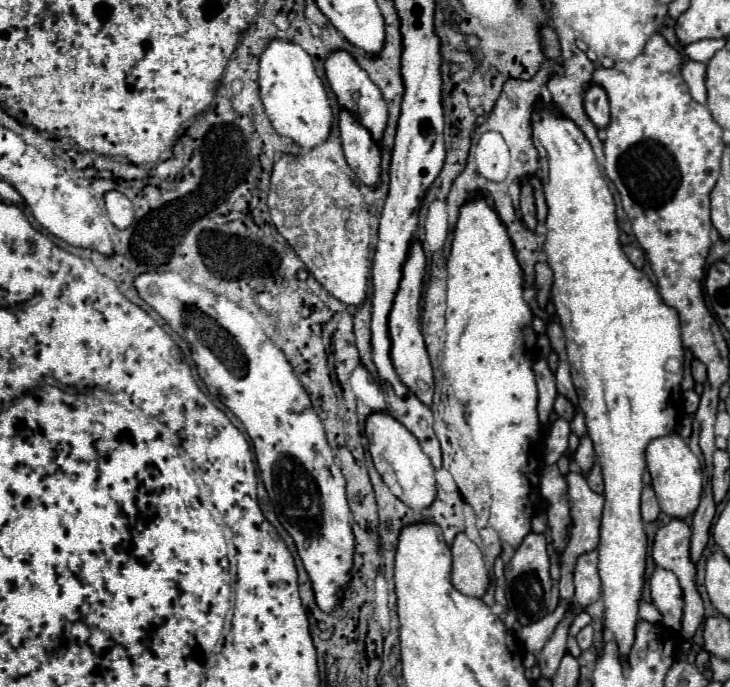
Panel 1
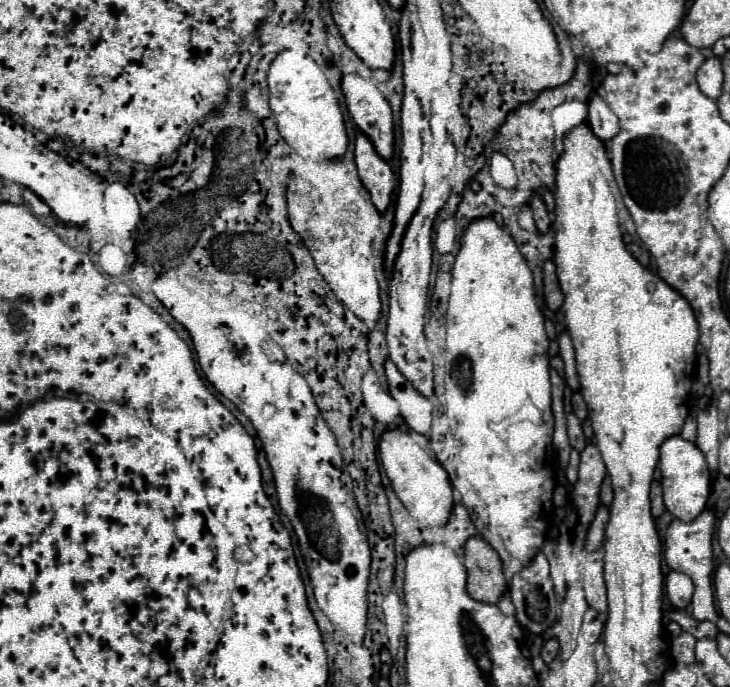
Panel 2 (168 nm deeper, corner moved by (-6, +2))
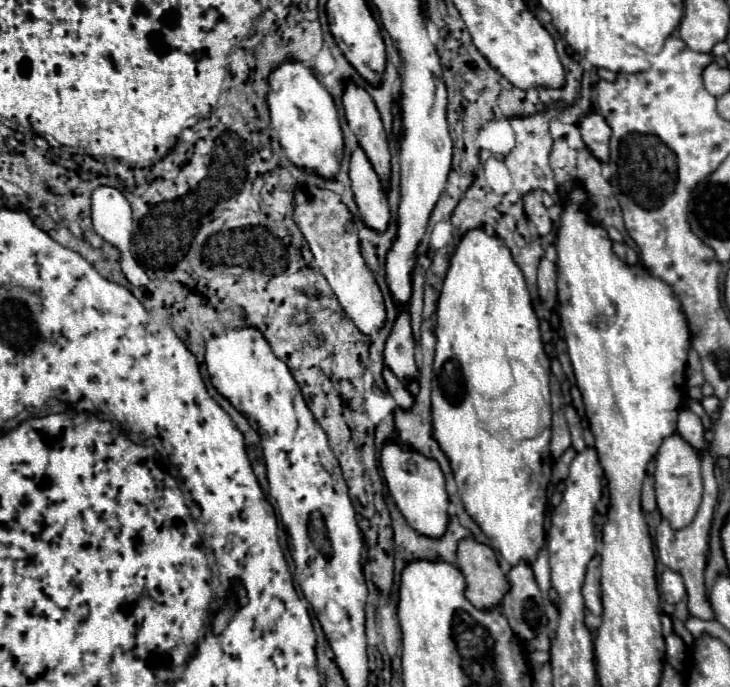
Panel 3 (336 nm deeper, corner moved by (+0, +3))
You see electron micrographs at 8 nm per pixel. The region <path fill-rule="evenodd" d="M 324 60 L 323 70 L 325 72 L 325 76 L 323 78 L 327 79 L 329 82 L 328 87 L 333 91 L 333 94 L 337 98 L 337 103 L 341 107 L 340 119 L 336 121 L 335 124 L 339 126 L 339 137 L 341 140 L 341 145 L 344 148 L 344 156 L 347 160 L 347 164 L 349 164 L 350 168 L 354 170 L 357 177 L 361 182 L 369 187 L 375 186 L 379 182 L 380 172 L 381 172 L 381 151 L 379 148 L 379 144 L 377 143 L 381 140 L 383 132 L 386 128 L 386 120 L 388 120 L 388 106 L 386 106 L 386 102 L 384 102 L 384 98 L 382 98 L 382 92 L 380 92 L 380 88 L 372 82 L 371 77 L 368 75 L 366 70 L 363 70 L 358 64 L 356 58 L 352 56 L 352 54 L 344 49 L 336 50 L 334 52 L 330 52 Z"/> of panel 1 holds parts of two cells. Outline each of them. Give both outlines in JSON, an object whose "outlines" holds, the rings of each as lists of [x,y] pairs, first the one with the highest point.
{"outlines":[[[[344,49],[330,52],[324,60],[323,70],[329,82],[328,87],[333,91],[337,98],[337,103],[341,108],[349,110],[350,114],[362,124],[368,131],[372,133],[372,138],[379,141],[382,138],[383,132],[386,128],[386,120],[388,120],[388,106],[382,98],[380,88],[372,82],[371,77],[366,70],[363,70],[358,64],[356,58]]],[[[341,108],[339,113],[340,119],[335,124],[340,128],[339,137],[347,164],[361,182],[373,187],[379,182],[381,174],[381,151],[378,141],[372,138],[368,128],[362,126],[349,110]]]]}

